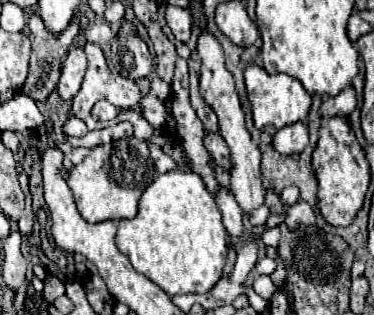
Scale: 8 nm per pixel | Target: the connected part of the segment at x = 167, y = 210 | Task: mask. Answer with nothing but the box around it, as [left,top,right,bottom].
[116,170,226,294]

